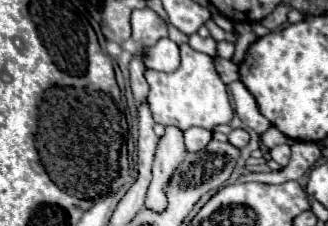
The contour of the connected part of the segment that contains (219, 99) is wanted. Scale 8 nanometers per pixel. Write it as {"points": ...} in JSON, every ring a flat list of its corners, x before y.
{"points":[[188,44,180,46,180,68,176,72,158,72,146,70,146,80,150,84,148,106,156,122,164,126,178,126,180,130,188,130,192,126,200,126,212,130,216,124,230,124,234,110,230,106,226,84,220,80,212,58,208,54,192,50]]}

